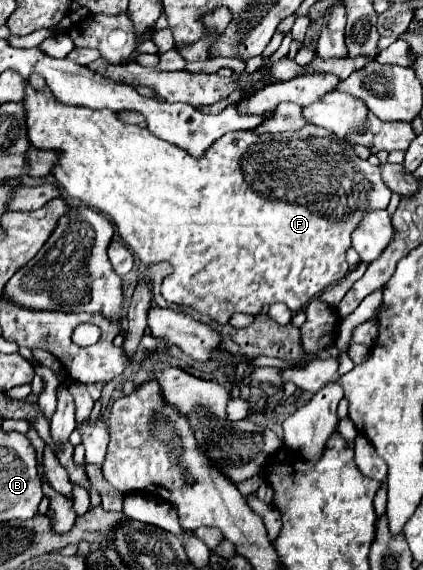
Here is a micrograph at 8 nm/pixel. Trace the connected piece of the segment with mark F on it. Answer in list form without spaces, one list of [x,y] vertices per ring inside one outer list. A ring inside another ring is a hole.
[[[29,85],[25,89],[25,99],[23,105],[27,109],[27,133],[29,141],[37,149],[55,149],[61,151],[61,159],[57,167],[51,171],[57,183],[67,191],[71,199],[83,201],[87,207],[97,209],[99,213],[111,217],[115,223],[119,235],[123,241],[133,249],[135,257],[143,263],[157,263],[157,261],[169,261],[173,267],[173,273],[166,277],[161,284],[161,293],[167,303],[175,305],[185,305],[193,307],[195,311],[209,315],[220,325],[225,325],[231,319],[233,313],[259,313],[263,305],[273,305],[273,303],[285,303],[293,313],[301,311],[305,303],[311,299],[319,297],[327,287],[343,279],[349,271],[345,253],[351,247],[351,233],[357,229],[357,223],[369,213],[377,209],[387,209],[391,191],[387,185],[381,181],[379,167],[371,165],[369,161],[361,159],[355,155],[353,145],[349,145],[345,139],[333,135],[331,131],[325,131],[315,125],[307,125],[299,131],[289,131],[289,133],[263,133],[263,135],[251,135],[249,131],[233,131],[225,133],[221,139],[217,139],[201,159],[189,155],[181,147],[173,147],[173,143],[165,143],[157,137],[153,137],[147,129],[139,125],[125,125],[117,119],[117,113],[103,109],[103,111],[93,111],[85,107],[73,107],[73,105],[63,105],[59,103],[53,93],[45,87],[43,91],[33,91]]]

